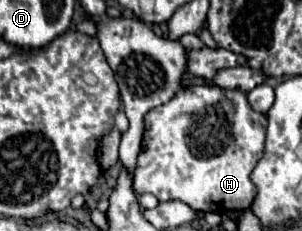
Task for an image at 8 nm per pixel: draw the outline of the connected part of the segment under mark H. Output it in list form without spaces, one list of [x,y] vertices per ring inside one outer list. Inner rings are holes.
[[[188,87],[178,91],[168,103],[152,109],[146,115],[144,143],[146,151],[140,153],[134,177],[134,191],[138,195],[152,193],[158,201],[182,201],[194,211],[246,211],[252,207],[258,191],[250,173],[264,155],[268,117],[250,107],[244,91],[224,91],[220,87]]]

